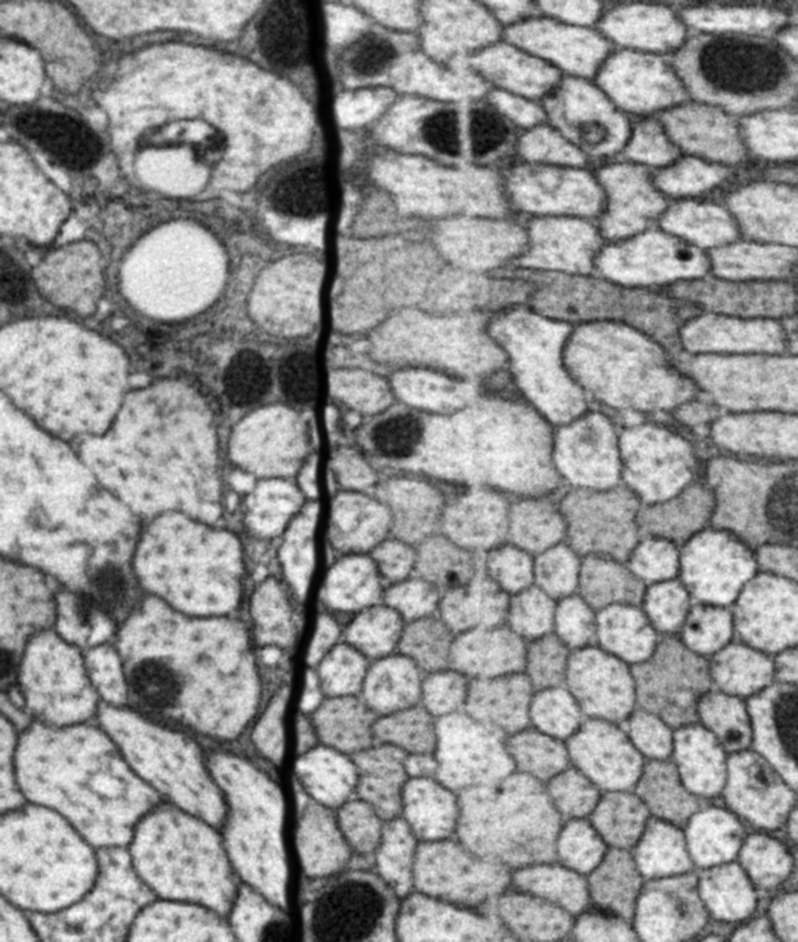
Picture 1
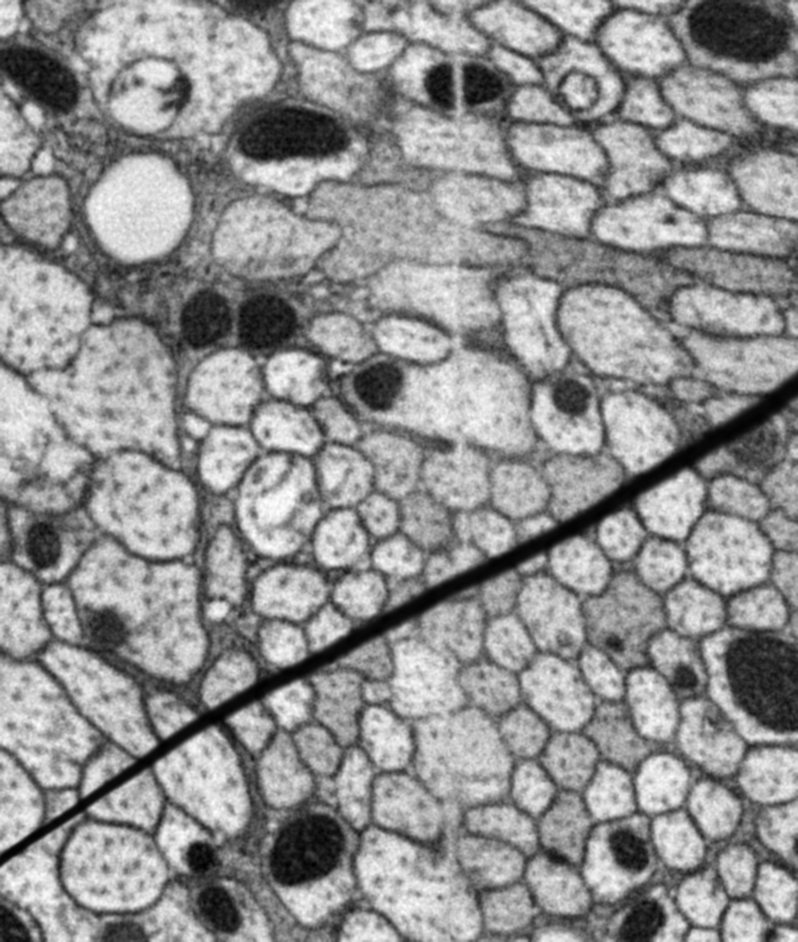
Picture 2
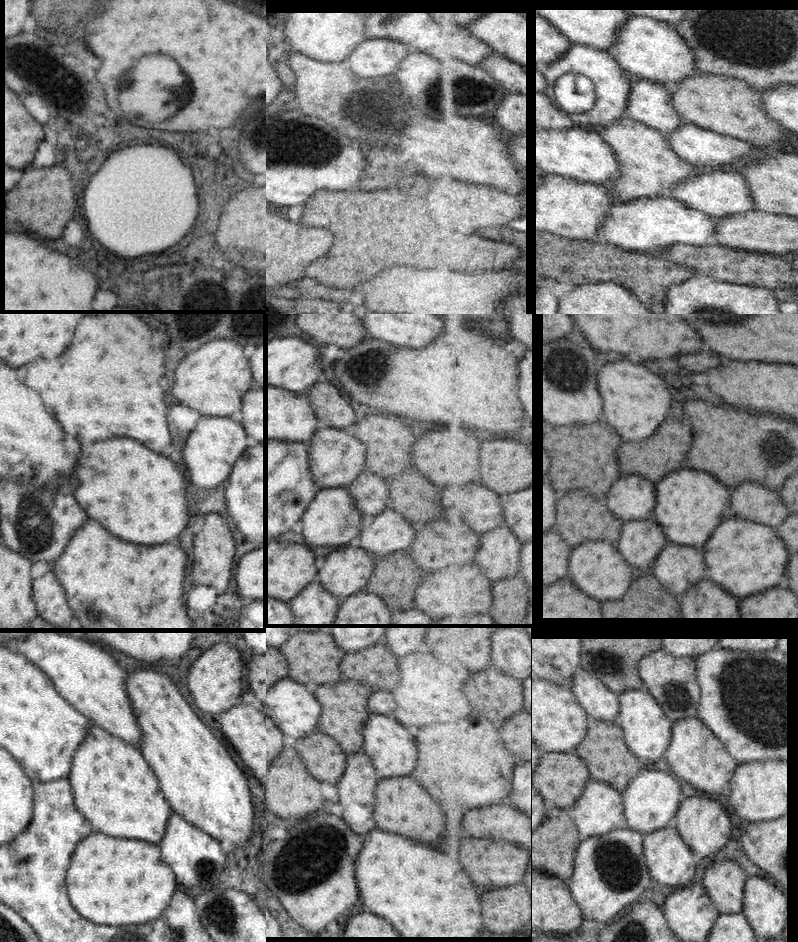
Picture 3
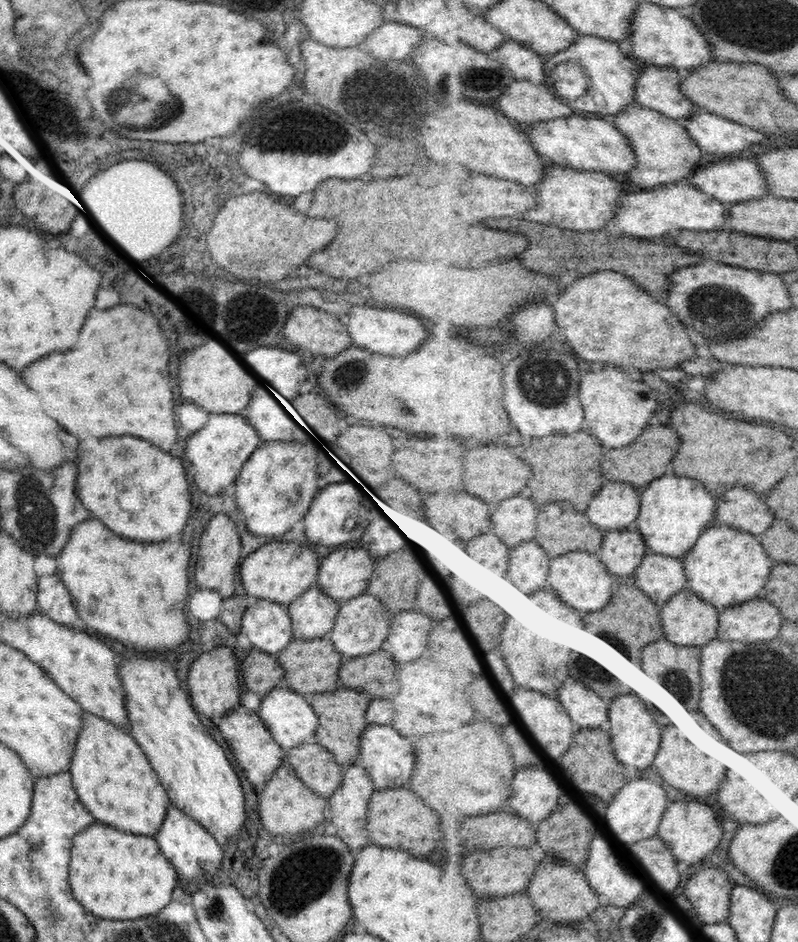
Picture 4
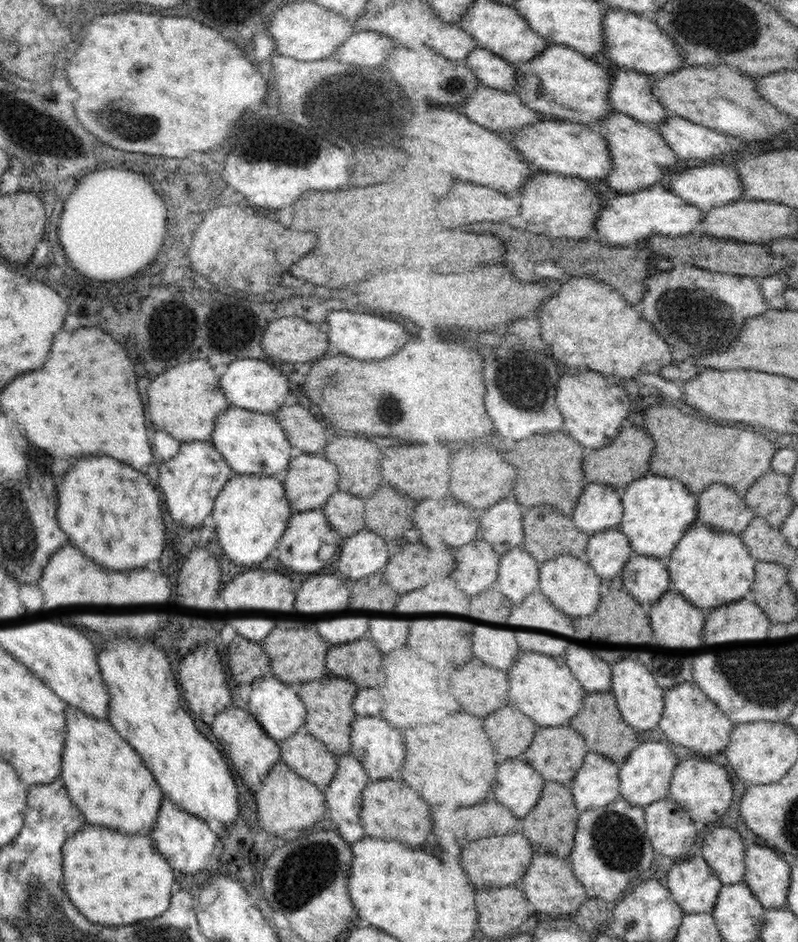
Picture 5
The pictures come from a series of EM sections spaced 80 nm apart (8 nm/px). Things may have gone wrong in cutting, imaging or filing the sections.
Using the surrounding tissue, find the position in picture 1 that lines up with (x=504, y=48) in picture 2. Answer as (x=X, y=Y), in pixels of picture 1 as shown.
(x=512, y=94)

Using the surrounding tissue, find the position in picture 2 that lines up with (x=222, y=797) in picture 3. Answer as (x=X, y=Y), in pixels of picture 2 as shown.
(x=214, y=777)

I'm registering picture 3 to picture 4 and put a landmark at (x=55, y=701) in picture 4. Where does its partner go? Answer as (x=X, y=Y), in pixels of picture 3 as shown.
(x=53, y=706)

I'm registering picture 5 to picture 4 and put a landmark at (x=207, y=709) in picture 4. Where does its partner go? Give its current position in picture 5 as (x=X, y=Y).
(x=198, y=705)

